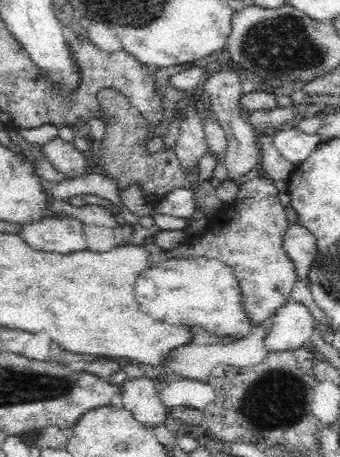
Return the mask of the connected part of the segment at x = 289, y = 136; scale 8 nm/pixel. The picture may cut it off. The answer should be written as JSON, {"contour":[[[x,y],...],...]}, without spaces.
{"contour":[[[296,127],[279,129],[273,139],[280,155],[295,165],[306,160],[320,142],[320,136],[316,133],[306,134]]]}

